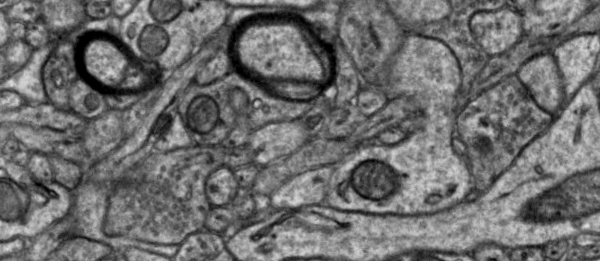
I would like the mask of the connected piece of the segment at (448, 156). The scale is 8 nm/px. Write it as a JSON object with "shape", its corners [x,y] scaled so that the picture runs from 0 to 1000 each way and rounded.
{"shape":[[[678,126],[670,176],[652,234],[648,318],[637,349],[648,383],[667,368],[690,379],[697,406],[697,437],[705,452],[705,483],[658,556],[638,556],[620,540],[598,559],[558,636],[540,782],[578,812],[688,828],[723,820],[772,774],[790,720],[790,693],[780,625],[770,613],[753,563],[765,437],[767,330],[768,268],[753,192],[730,149]]]}

